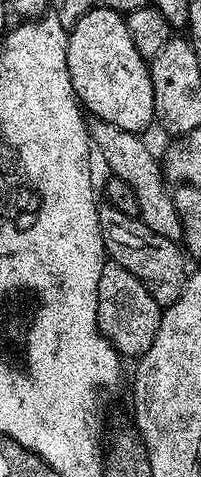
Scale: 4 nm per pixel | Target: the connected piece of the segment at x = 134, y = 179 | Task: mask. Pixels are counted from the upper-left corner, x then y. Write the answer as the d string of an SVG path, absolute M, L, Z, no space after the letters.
M93 120L90 125L90 141L100 152L102 160L108 164L108 169L120 181L125 181L132 188L136 196L136 205L140 208L138 219L154 235L162 235L162 239L170 239L179 242L182 238L182 219L178 217L178 211L172 202L169 182L166 180L161 162L152 154L150 146L144 142L145 138L138 133L122 131L122 127L114 127L114 123Z

